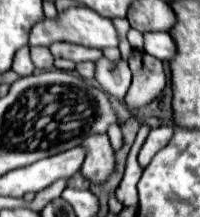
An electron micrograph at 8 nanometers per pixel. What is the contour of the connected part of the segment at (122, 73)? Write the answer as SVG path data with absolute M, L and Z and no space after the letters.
M106 56L94 62L96 64L96 80L102 86L102 90L116 100L124 100L128 88L130 88L130 68L124 58L118 62L110 62Z

